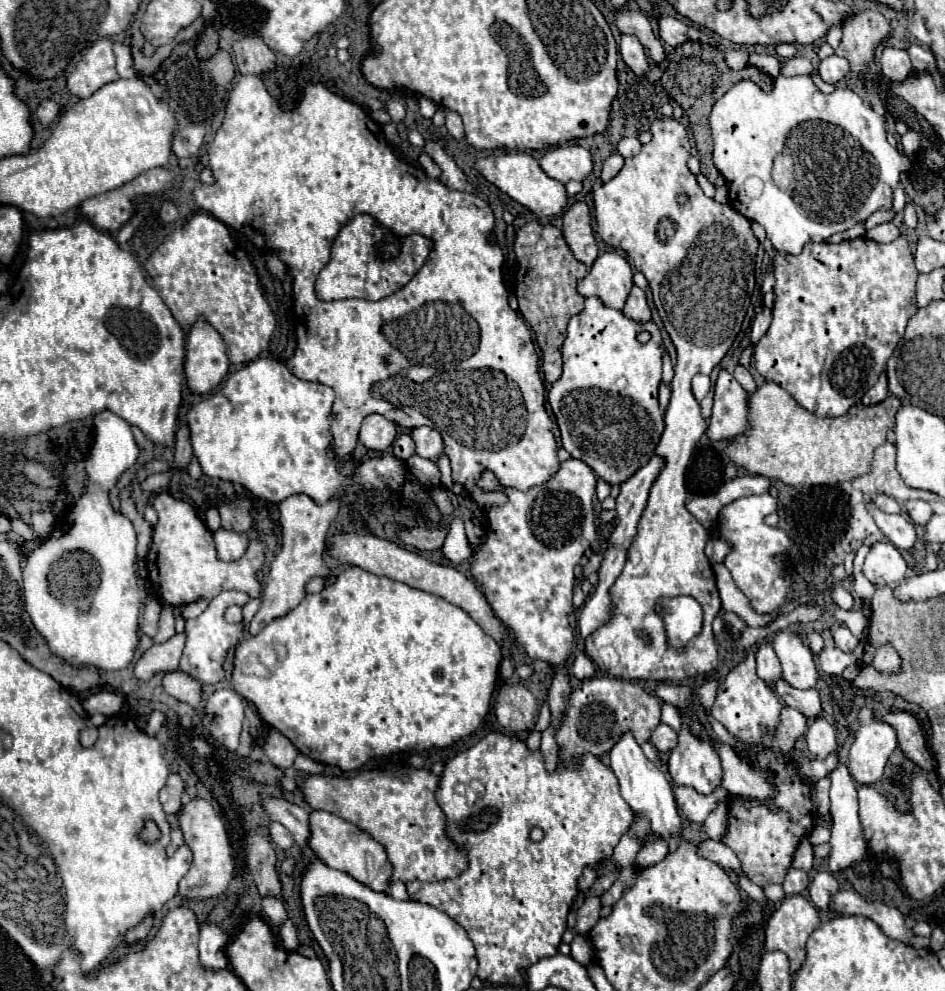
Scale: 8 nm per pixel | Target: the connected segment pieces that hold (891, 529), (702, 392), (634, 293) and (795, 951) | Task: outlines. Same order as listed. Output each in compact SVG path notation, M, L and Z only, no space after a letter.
M873 502L867 504L867 508L871 510L879 530L883 532L883 536L899 550L909 550L915 546L917 542L917 528L911 520L903 518L901 514L885 514L881 510L875 508Z
M697 374L693 380L693 394L699 396L699 400L703 400L709 392L709 376L705 374Z
M633 286L631 288L629 298L627 298L627 304L623 308L623 314L627 314L629 318L635 318L635 320L641 320L641 322L651 320L651 310L647 306L645 292L639 286Z
M801 894L785 896L781 906L769 916L765 928L765 948L783 950L795 974L805 962L805 942L819 926L819 910Z

